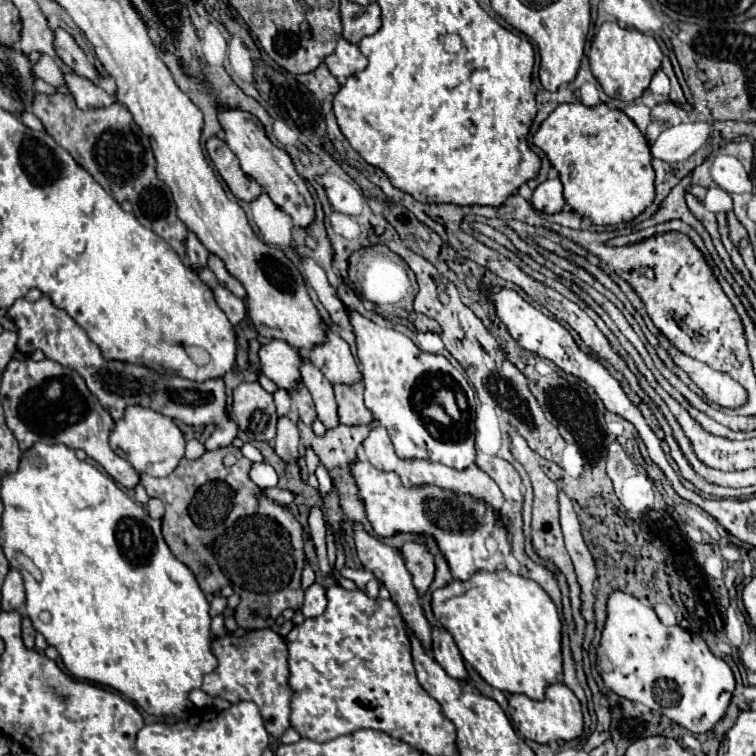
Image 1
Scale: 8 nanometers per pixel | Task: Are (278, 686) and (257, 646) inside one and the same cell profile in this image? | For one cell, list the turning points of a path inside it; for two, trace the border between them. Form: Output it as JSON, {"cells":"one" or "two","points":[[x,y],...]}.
{"cells":"one","points":[[273,685],[268,669]]}

